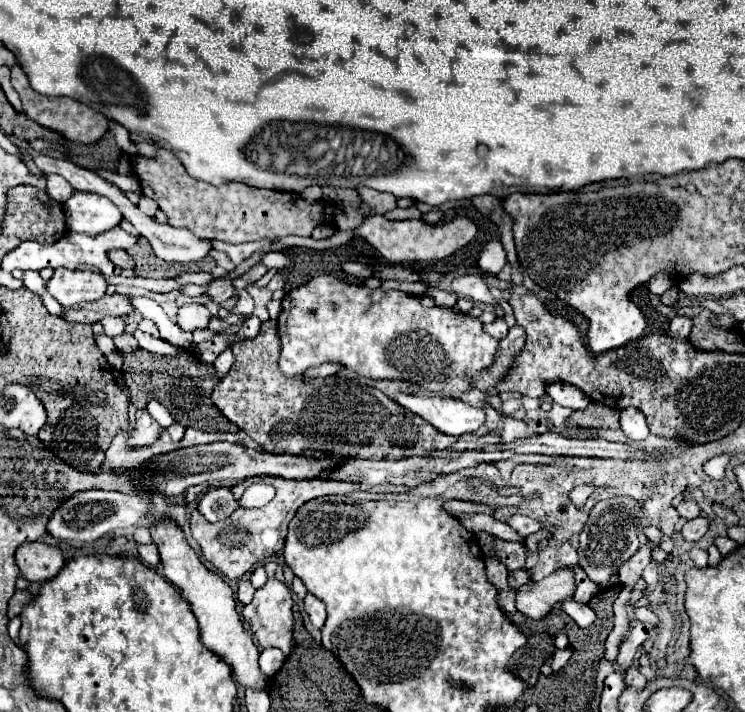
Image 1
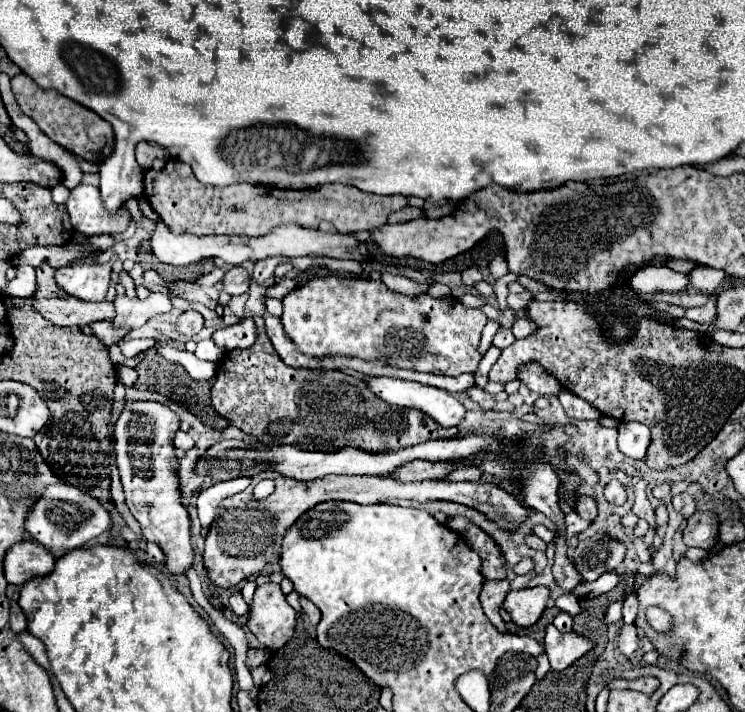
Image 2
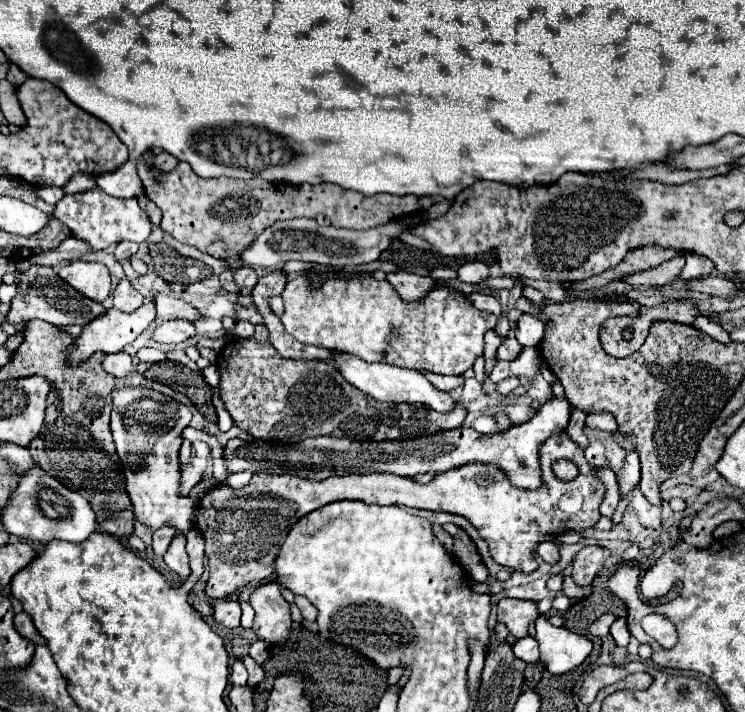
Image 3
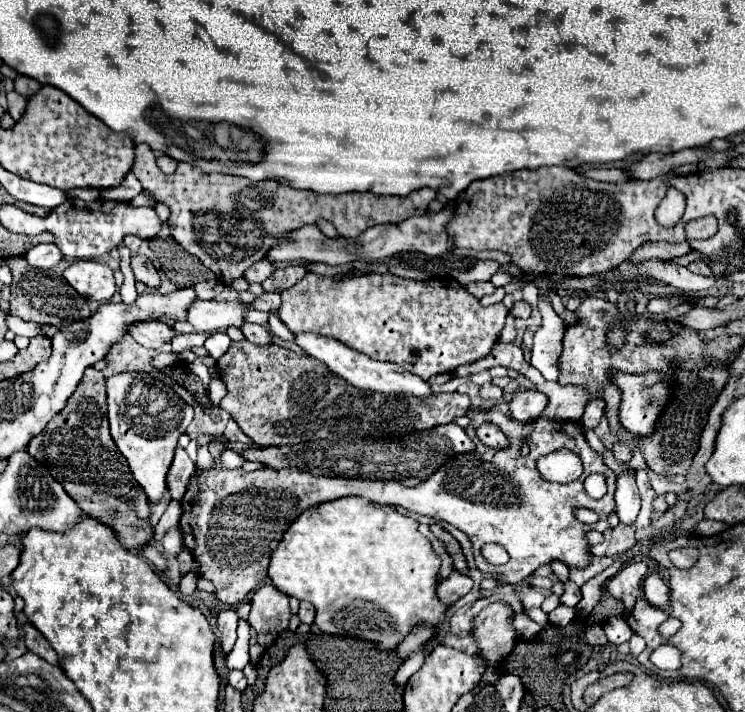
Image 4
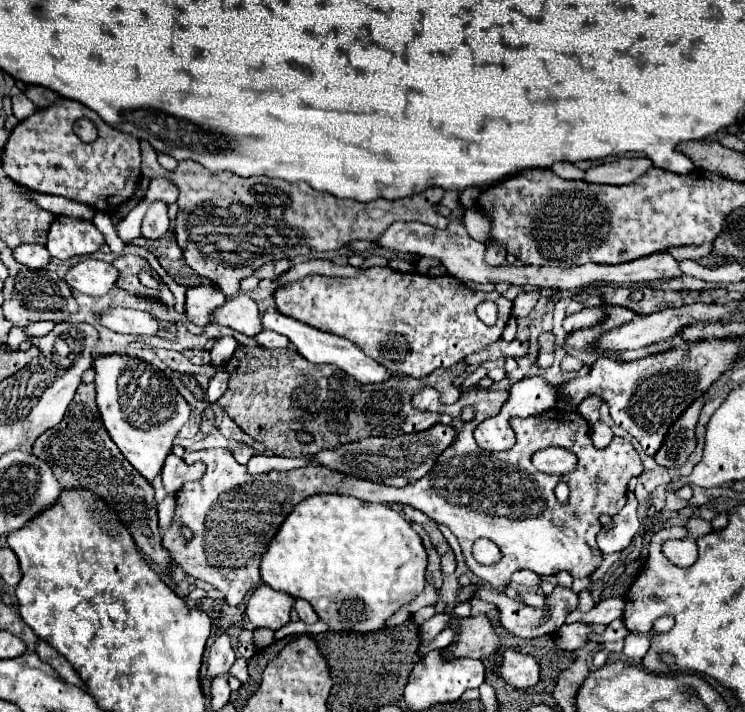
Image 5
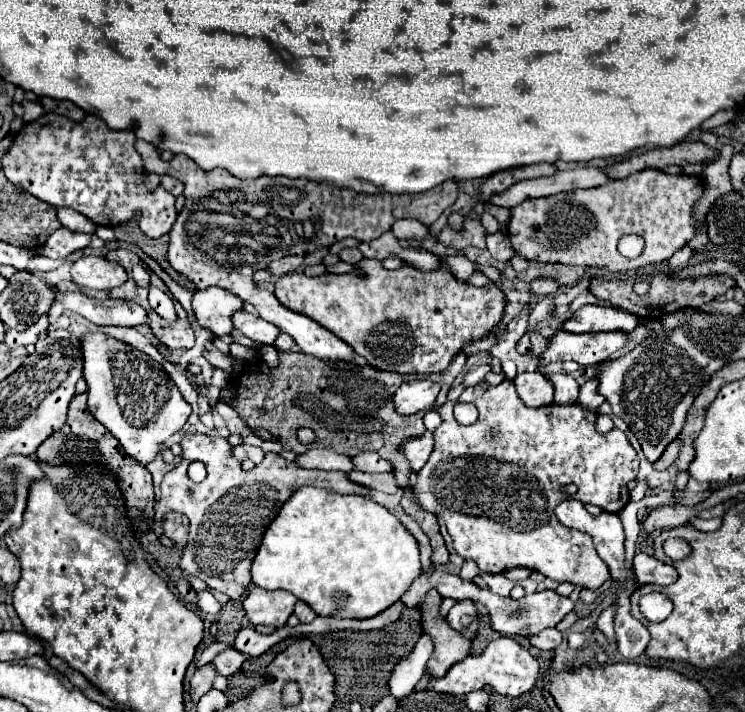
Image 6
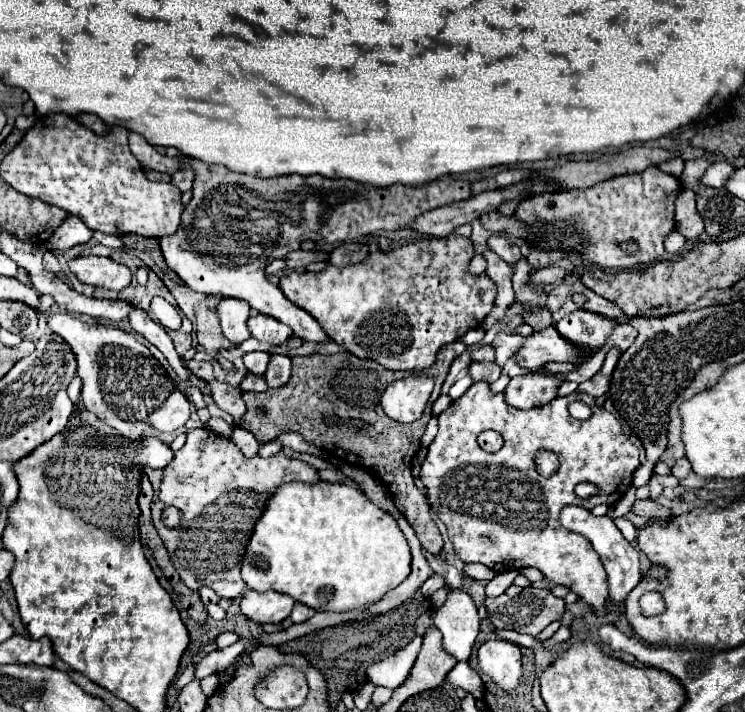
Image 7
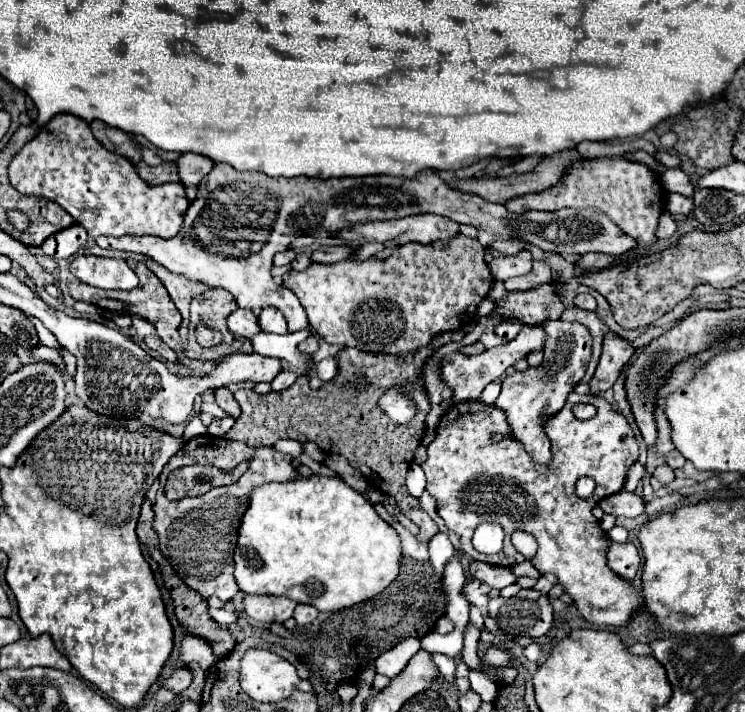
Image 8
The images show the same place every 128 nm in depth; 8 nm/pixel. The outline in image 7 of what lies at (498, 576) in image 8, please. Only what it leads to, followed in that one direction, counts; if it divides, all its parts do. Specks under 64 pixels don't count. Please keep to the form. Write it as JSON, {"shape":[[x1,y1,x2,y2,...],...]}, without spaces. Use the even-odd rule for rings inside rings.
{"shape":[[466,564,464,566,464,574,472,580,492,580,496,576,494,570,486,568,484,564]]}

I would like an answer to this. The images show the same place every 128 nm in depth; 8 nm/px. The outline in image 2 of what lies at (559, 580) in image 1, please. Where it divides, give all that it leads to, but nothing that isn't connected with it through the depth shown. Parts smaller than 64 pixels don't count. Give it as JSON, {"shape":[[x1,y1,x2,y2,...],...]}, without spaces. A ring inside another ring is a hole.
{"shape":[[548,586,512,590,504,600,504,608,510,612,512,620,518,626,532,626,542,616,548,598,550,598]]}

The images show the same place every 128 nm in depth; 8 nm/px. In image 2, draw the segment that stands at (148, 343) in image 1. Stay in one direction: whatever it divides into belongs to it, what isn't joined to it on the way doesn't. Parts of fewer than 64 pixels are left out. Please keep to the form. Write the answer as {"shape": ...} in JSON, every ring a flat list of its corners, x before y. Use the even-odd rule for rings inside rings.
{"shape":[[156,342,154,348,156,348,158,356,162,356,164,360,182,364,182,366,186,368,186,372,188,372,194,380,210,380,210,378,216,374,216,364,214,364,214,362,200,360,200,358,196,358,194,354,186,352,186,350,176,350,176,348,170,348,170,346,162,346,162,344,158,344,158,342]]}

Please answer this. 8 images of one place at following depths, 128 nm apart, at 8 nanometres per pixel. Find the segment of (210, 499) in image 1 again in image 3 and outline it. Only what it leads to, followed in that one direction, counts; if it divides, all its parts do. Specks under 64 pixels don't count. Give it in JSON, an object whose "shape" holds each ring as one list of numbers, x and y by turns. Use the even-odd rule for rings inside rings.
{"shape":[[236,472,236,474,230,474,224,480,224,484,230,486,230,488,242,488,242,486,246,486,250,482,250,478,252,478,252,472]]}

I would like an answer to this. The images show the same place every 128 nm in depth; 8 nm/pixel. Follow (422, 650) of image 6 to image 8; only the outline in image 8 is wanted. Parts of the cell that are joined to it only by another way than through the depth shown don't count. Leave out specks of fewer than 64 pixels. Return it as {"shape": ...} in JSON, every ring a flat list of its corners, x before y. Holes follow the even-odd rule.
{"shape":[[406,638,402,640,400,644,396,644,392,650,384,652,382,656,378,656,374,660,374,666,376,666,376,672,386,676,386,678,394,678,398,676,406,664,410,662,410,658,420,650,420,638]]}

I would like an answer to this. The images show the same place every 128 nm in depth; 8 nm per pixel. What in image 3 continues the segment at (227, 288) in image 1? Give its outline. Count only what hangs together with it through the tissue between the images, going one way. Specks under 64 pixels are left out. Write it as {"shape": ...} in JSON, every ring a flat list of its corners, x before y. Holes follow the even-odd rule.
{"shape":[[242,266,234,270,234,282,240,290,252,290,256,284,256,272,250,266]]}

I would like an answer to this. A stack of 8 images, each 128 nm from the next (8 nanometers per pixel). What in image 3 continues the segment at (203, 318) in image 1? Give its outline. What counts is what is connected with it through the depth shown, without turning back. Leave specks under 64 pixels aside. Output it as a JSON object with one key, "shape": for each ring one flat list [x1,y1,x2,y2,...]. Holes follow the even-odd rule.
{"shape":[[176,318,176,320,162,322,162,324,156,328,154,340,162,342,162,344,180,344,180,342,192,340,196,334,198,334,198,332,196,332,194,322]]}

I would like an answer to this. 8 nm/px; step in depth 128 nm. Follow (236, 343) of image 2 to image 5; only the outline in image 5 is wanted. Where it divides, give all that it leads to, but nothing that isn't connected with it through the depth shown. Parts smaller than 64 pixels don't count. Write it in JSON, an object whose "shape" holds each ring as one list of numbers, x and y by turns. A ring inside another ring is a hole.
{"shape":[[262,330,254,336,254,340,260,344,260,346,266,346,266,348,282,348,282,346,288,346,288,338,286,336,280,336,278,332,272,332,272,330]]}

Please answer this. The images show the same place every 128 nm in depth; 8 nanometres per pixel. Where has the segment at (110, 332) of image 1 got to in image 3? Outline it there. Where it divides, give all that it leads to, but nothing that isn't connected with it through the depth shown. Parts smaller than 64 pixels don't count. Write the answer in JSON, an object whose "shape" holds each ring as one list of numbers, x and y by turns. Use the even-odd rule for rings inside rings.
{"shape":[[128,280,120,282,112,294,112,306,122,312,132,312,144,304,144,296,132,288],[158,292,154,296,154,308,156,308,156,318,160,318,160,320,186,318,186,320,192,320,194,322,194,320,202,318,202,314,192,304,180,300,180,298,162,294,162,292]]}

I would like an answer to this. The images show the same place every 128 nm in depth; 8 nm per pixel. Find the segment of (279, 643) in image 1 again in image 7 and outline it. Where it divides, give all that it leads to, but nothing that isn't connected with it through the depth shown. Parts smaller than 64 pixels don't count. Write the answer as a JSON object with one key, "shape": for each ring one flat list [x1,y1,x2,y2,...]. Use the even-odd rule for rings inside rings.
{"shape":[[246,590,242,600,240,600,240,610,242,614,256,622,256,624,280,624,284,618,290,616,294,606,294,600,286,594,280,592,256,592,256,590]]}

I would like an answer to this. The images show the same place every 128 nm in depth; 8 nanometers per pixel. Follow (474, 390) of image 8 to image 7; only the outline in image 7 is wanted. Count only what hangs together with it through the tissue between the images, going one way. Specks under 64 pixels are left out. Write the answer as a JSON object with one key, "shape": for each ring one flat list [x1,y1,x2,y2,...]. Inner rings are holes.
{"shape":[[554,326,544,328,540,332,534,332,524,346,516,352,516,360,520,366,538,372,542,370,548,362,574,362,582,364,592,358,590,352,586,352,578,344,570,344,564,336,556,332],[472,362,470,364,470,376,474,382,484,380,484,382,494,382,498,380,502,374,502,368,498,364,490,364,490,362]]}

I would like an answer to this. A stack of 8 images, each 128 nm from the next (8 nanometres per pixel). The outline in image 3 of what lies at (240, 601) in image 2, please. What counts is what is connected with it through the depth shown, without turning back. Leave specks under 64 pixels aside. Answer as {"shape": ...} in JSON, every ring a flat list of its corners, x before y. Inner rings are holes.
{"shape":[[226,598,226,600,220,600,214,604,214,618,224,624,226,628,238,628,240,626,240,604,232,598]]}

